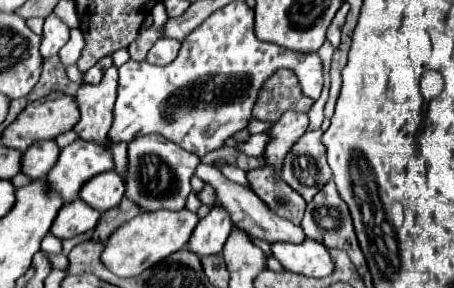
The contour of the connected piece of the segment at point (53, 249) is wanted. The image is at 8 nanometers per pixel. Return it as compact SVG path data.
M47 234L43 238L43 242L41 242L41 250L47 252L47 254L59 254L63 250L63 246L61 246L61 240L59 238L55 238L53 234Z

